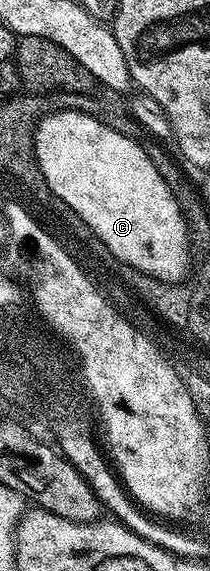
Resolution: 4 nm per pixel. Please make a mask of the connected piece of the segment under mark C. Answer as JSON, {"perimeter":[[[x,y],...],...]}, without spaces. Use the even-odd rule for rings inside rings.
{"perimeter":[[[67,107],[47,112],[38,122],[34,131],[34,157],[48,187],[72,207],[116,259],[157,280],[185,282],[186,272],[192,269],[192,234],[168,183],[160,171],[156,171],[139,142],[128,139],[105,120],[87,113],[77,113],[73,107]]]}

